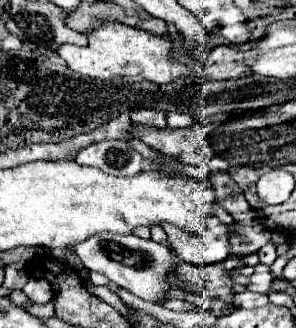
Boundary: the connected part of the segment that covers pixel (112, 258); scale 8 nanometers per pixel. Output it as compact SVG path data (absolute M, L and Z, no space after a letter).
M94 235L82 243L72 245L74 253L82 259L82 265L88 271L100 271L110 279L110 285L114 287L124 287L132 291L134 295L146 299L146 301L162 301L164 295L174 289L174 261L172 261L172 251L166 245L160 245L152 239L142 239L136 235Z

